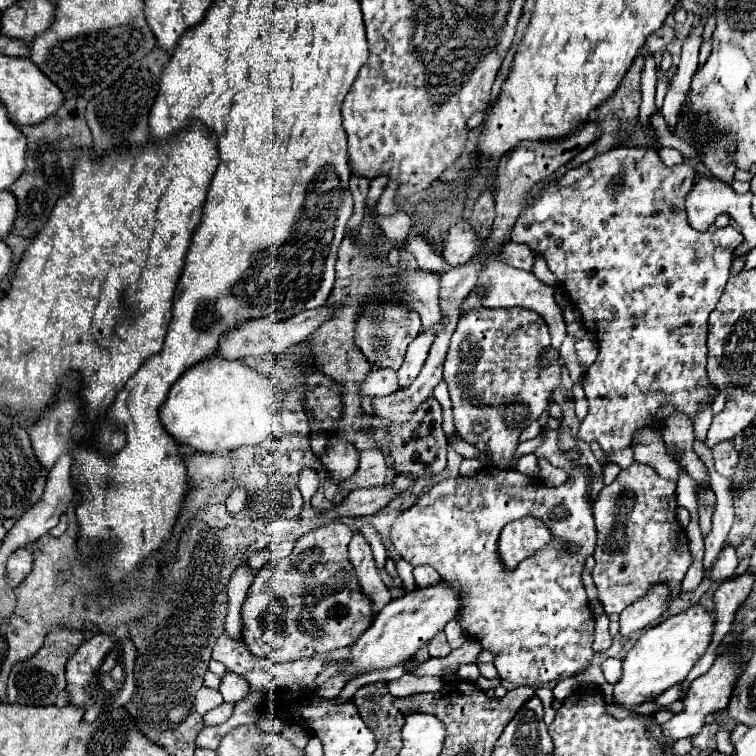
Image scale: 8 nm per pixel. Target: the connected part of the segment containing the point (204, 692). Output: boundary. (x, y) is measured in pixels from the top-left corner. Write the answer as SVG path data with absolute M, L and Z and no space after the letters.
M209 687L199 689L199 693L197 693L197 711L201 715L205 715L207 711L211 711L213 707L217 707L221 703L223 703L223 697L217 689L209 689Z

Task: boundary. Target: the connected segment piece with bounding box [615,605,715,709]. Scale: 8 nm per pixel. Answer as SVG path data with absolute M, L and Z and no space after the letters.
M691 605L679 615L647 629L639 641L627 651L623 661L623 677L615 685L615 701L619 707L635 707L645 701L653 701L665 689L681 683L693 665L703 657L709 643L713 641L715 617L701 605Z

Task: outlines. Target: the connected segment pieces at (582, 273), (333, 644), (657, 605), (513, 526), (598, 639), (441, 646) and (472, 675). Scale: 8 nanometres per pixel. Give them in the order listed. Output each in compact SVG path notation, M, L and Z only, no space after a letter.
M619 147L619 149L597 155L595 159L583 163L577 169L569 169L561 179L547 183L543 187L543 191L539 193L539 199L535 203L527 205L527 209L523 209L523 213L517 217L517 221L511 229L511 241L525 243L535 255L541 255L545 259L549 271L553 271L557 281L569 291L571 303L581 311L587 331L595 333L595 337L597 337L599 355L597 355L597 361L587 369L585 379L583 379L583 389L585 389L585 395L589 399L589 413L581 422L577 438L583 439L587 443L597 441L601 445L601 449L607 453L629 447L633 433L637 433L645 425L661 423L673 411L683 411L691 419L695 419L695 415L699 411L699 403L709 401L715 395L715 389L709 387L709 377L705 371L705 365L707 365L707 331L709 331L707 319L709 319L711 311L715 309L715 305L717 305L717 301L719 301L719 297L727 285L729 267L733 261L731 255L733 255L735 247L743 243L743 235L741 235L741 231L735 231L733 227L707 231L707 233L699 233L699 231L691 229L691 225L687 221L687 211L685 211L685 195L693 189L693 179L695 179L695 169L689 163L665 167L659 161L659 155L655 149Z
M341 521L323 525L299 537L289 557L279 561L269 561L255 575L241 607L241 621L243 621L241 639L245 647L251 653L255 653L255 657L285 663L301 657L311 657L313 653L329 653L353 645L369 629L373 621L371 601L359 591L355 569L347 557L347 545L351 537L353 537L351 529Z
M655 585L655 589L649 589L639 601L635 601L635 605L629 605L621 613L621 635L633 635L659 619L669 607L667 601L671 601L667 585Z
M523 517L503 527L499 535L499 559L513 571L523 559L535 555L543 545L551 543L551 531L535 517Z
M603 615L597 619L597 627L595 627L593 649L597 653L607 651L613 643L613 637L609 633L609 617Z
M439 633L433 641L429 641L429 655L431 657L445 657L449 655L449 645L447 645L447 639L445 639L445 633Z
M475 663L460 665L458 673L462 680L469 682L475 682L480 677L480 671Z

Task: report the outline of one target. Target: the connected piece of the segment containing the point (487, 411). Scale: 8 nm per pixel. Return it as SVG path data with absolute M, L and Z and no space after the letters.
M519 307L471 309L471 313L463 313L463 317L459 317L457 329L451 337L451 345L443 363L443 381L449 387L455 427L465 441L487 443L492 462L501 470L510 467L523 427L527 427L547 409L553 391L561 383L561 361L539 363L539 357L547 347L551 347L551 335L543 319L535 311Z

